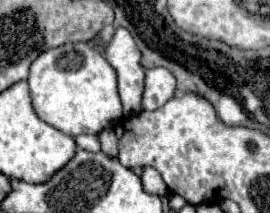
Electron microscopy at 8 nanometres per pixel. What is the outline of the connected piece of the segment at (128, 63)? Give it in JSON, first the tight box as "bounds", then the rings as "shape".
{"bounds":[106,29,144,117],"shape":[[[116,29],[112,41],[106,45],[106,59],[118,73],[118,93],[124,117],[138,115],[142,111],[144,67],[140,65],[140,51],[126,29]]]}

